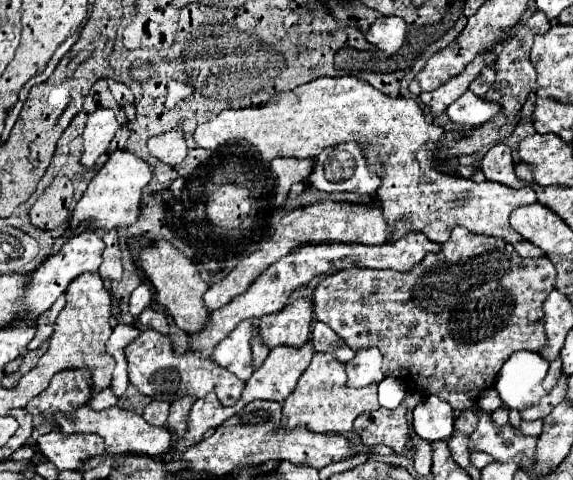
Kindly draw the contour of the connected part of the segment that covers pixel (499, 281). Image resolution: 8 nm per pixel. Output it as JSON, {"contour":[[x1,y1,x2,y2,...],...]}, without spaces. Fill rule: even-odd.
{"contour":[[455,227,449,241,445,245,441,245,441,253,433,255,429,253,419,265,415,265,411,271,407,273,399,273,399,271,377,271,377,269,365,269,365,267,351,267,351,269,343,269,337,271,333,275,327,275,325,279,319,281,319,285,315,287,315,317,317,321,329,325,353,351,359,349,367,349,367,347,377,347,383,355,383,373,389,377,399,377,403,379,403,383,407,385,409,391,415,391,423,397,427,395,437,395,439,399,445,399,453,409,469,409,481,391,491,389,497,373,501,369,501,365,515,353,515,351,537,351,541,349,541,345,545,345,547,337,545,337,545,329,543,329,543,301,547,299,547,295,553,291,553,283,555,283,555,267,551,265,551,261,547,261,547,257,537,257,537,259,523,259,517,255,517,251,505,243,499,237,489,237,489,235,475,235,463,227]]}

